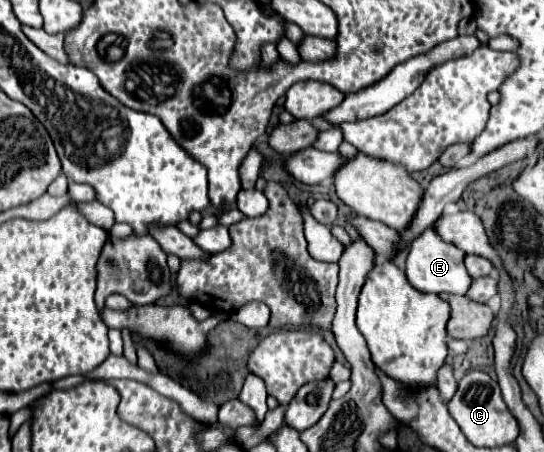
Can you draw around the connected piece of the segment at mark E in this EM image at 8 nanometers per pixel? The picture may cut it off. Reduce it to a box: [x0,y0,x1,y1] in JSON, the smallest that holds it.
[405,225,471,295]

